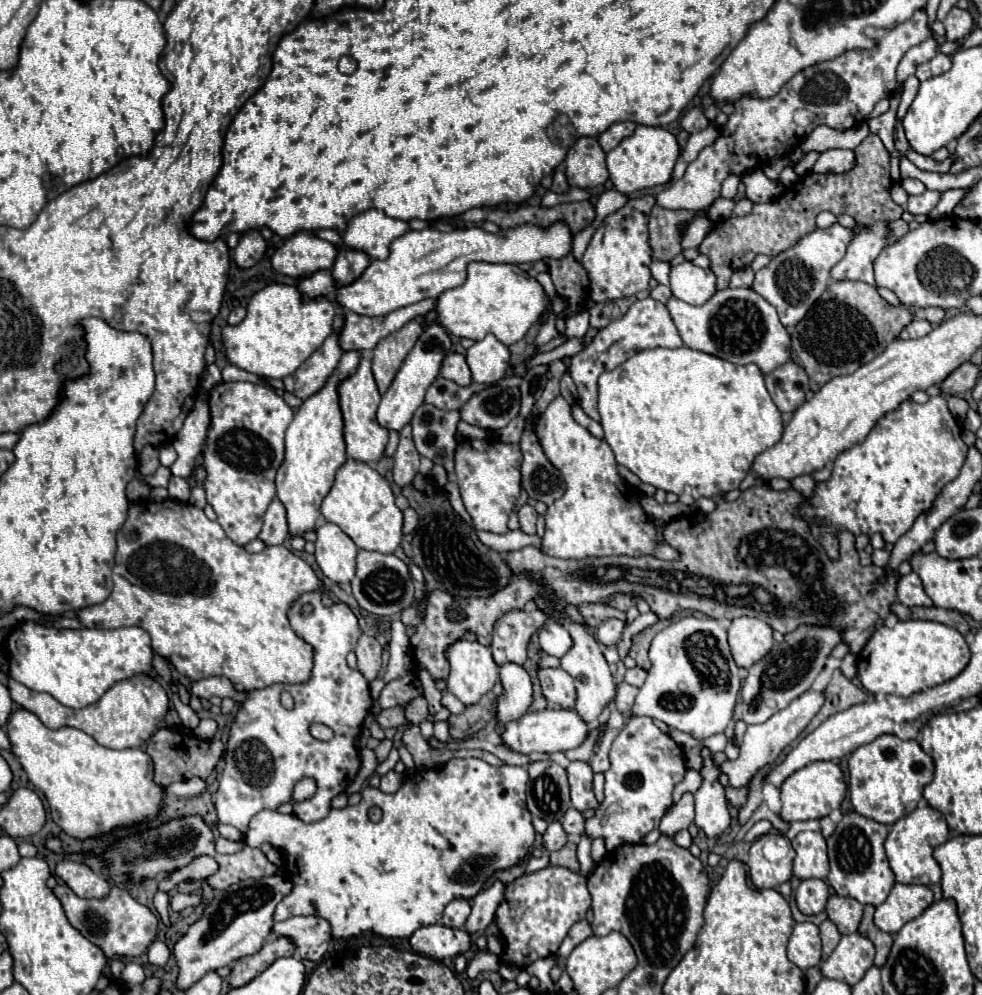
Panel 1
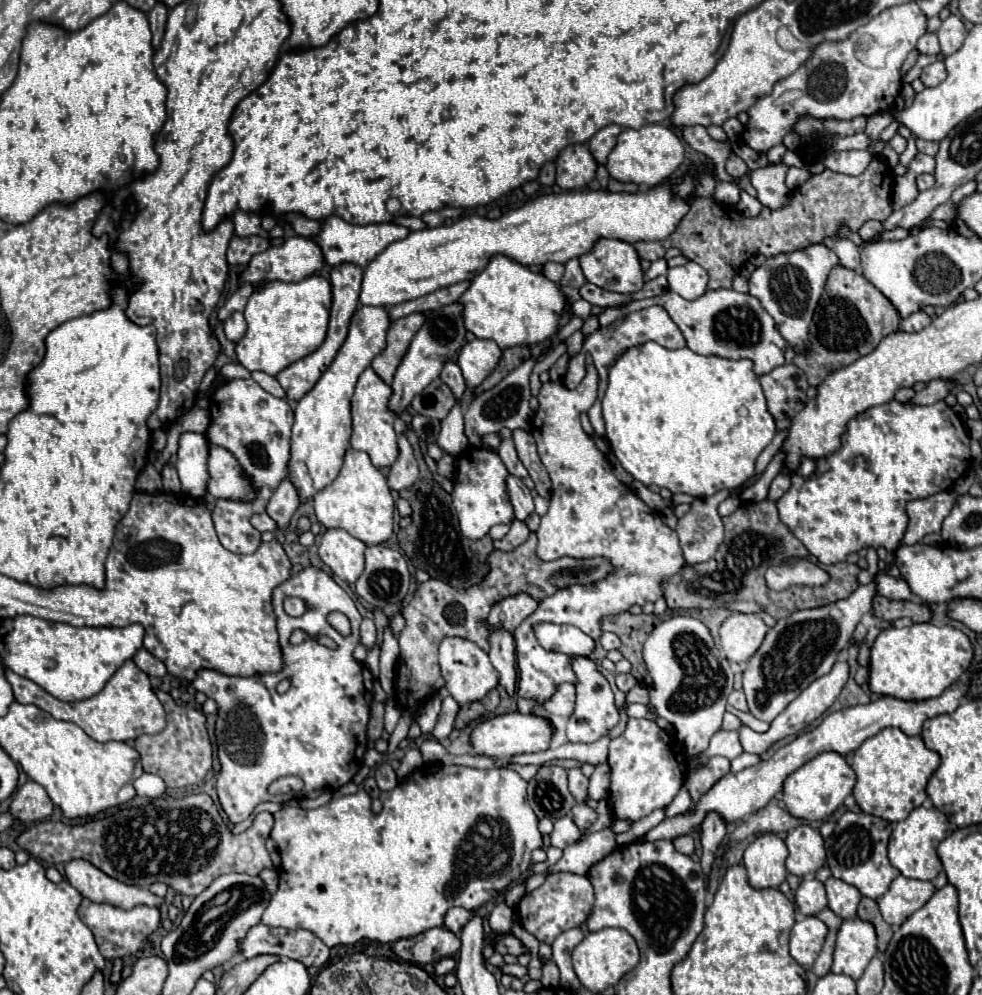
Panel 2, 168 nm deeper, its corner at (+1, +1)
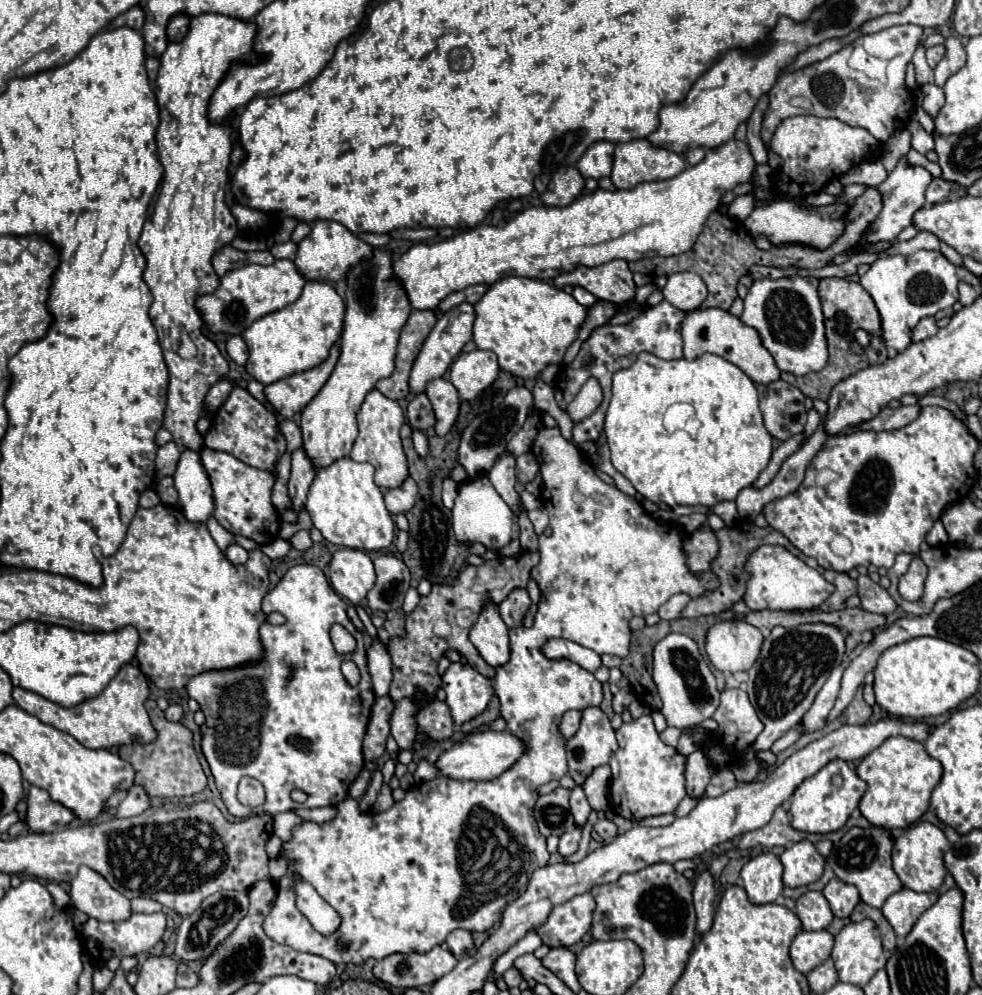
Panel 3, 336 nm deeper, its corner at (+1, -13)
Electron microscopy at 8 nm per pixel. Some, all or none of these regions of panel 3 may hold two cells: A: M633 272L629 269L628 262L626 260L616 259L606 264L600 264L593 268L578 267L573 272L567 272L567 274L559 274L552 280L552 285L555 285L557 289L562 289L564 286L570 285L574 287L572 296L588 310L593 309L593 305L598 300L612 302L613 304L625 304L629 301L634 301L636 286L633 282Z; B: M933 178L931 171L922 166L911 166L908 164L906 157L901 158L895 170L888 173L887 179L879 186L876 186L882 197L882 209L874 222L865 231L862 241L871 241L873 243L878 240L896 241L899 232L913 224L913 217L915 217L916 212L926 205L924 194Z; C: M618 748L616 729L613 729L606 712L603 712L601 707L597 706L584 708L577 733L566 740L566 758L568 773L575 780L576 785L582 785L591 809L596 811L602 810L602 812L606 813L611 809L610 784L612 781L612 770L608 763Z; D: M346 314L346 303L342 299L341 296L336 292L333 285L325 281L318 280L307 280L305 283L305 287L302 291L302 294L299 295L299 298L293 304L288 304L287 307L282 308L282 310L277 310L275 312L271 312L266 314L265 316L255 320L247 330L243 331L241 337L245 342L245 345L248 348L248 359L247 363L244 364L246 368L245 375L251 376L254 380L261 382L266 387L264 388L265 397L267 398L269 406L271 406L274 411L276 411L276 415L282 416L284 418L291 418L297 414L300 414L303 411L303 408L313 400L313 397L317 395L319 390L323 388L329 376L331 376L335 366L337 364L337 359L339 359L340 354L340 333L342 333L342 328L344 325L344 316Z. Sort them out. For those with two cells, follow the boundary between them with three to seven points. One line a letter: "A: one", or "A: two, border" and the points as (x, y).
A: two, border (574, 287), (576, 285), (584, 287), (598, 299)
B: one
C: two, border (607, 765), (597, 765), (584, 778), (584, 782), (581, 784)
D: two, border (338, 342), (330, 348), (328, 356), (317, 365), (277, 379), (266, 386)

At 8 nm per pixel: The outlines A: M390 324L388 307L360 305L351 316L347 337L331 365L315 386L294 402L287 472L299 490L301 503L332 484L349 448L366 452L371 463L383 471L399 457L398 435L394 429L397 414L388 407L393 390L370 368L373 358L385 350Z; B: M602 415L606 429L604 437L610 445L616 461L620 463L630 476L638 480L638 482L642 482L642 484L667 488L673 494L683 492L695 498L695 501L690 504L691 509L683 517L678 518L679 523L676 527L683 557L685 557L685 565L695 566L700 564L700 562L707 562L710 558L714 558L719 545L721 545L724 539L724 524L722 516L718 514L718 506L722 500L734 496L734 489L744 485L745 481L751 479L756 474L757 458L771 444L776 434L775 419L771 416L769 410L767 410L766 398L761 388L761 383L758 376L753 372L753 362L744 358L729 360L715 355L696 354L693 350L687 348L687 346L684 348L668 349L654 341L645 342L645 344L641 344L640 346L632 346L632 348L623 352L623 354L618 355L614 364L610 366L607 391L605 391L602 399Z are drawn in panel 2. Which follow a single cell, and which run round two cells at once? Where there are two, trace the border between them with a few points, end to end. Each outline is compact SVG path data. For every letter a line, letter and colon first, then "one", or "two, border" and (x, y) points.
A: two, border (369, 367), (358, 376), (350, 399), (350, 447)
B: two, border (733, 490), (722, 489), (710, 496), (697, 497), (695, 499)

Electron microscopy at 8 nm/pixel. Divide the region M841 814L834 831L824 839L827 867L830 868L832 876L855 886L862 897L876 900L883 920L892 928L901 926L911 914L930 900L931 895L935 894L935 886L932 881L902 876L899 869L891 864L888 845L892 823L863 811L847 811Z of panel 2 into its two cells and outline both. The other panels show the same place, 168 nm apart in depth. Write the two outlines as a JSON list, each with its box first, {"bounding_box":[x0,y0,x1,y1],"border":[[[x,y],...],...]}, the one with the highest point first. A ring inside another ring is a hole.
[{"bounding_box":[824,811,900,900],"border":[[[847,811],[841,814],[834,831],[824,839],[826,865],[832,876],[855,886],[862,897],[878,900],[889,890],[895,877],[900,875],[899,869],[891,864],[888,857],[892,823],[863,811]]]},{"bounding_box":[876,875,935,928],"border":[[[899,875],[891,882],[889,890],[876,901],[883,920],[892,928],[896,928],[923,907],[935,891],[932,881],[915,880]]]}]

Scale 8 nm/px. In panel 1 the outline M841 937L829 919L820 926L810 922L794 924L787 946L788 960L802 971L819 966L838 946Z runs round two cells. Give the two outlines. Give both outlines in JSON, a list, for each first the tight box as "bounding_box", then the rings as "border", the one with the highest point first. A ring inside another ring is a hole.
[{"bounding_box":[819,919,843,960],"border":[[[829,919],[822,921],[819,926],[819,935],[822,947],[822,960],[825,960],[838,946],[840,938],[843,936],[839,933],[836,925],[829,921]]]},{"bounding_box":[787,922,821,971],"border":[[[810,922],[794,924],[788,941],[787,956],[802,971],[821,965],[819,926]]]}]

